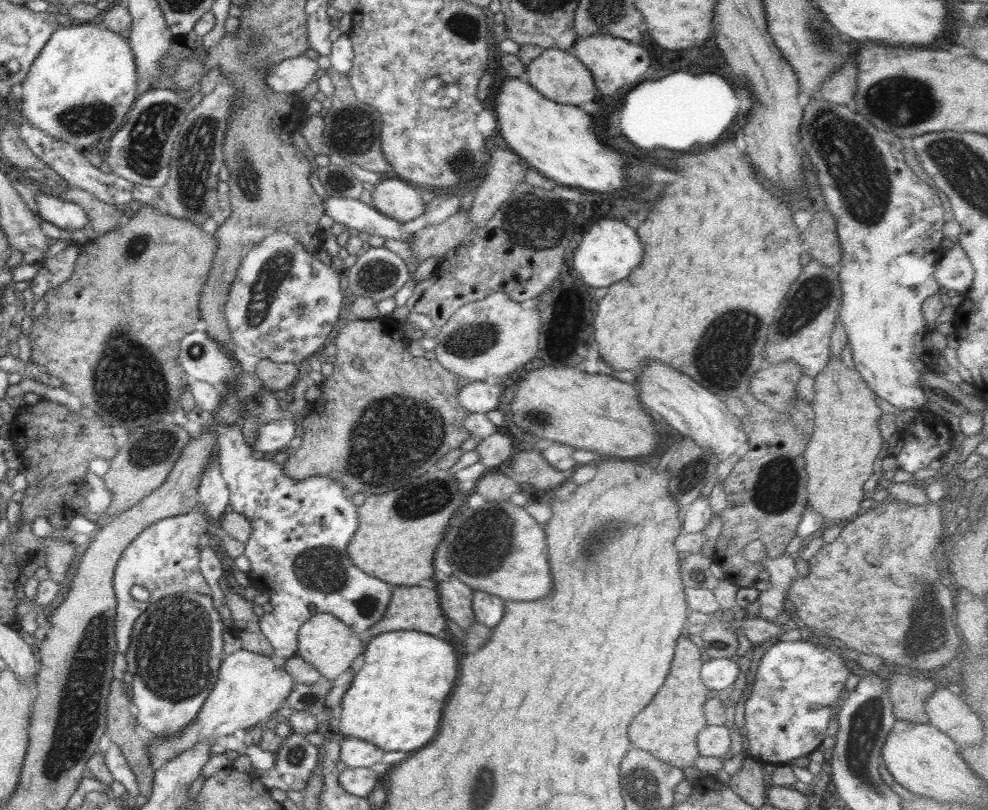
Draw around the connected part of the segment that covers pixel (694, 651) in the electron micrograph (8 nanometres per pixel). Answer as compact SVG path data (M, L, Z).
M693 632L680 635L677 642L672 668L664 686L658 690L654 700L640 714L634 716L632 724L628 726L628 736L630 742L638 748L650 752L666 764L683 769L693 766L700 755L697 736L707 725L703 706L708 698L706 694L709 688L700 676L705 657L699 651L699 642Z

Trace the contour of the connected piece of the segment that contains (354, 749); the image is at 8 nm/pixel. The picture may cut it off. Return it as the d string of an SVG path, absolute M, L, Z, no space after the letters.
M354 737L340 738L340 760L348 767L374 767L385 750Z

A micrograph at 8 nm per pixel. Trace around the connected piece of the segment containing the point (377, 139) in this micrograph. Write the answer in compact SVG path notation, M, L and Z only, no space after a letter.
M329 71L329 75L334 87L332 95L332 106L324 114L324 144L328 145L331 152L337 152L350 162L357 164L360 168L371 170L372 172L388 172L392 170L381 149L381 114L369 104L358 100L355 97L352 85L349 83L347 75Z

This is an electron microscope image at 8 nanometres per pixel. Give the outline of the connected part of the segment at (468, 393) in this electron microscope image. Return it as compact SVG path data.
M500 380L496 384L472 381L459 390L457 398L460 407L470 413L488 413L498 408L502 394Z

